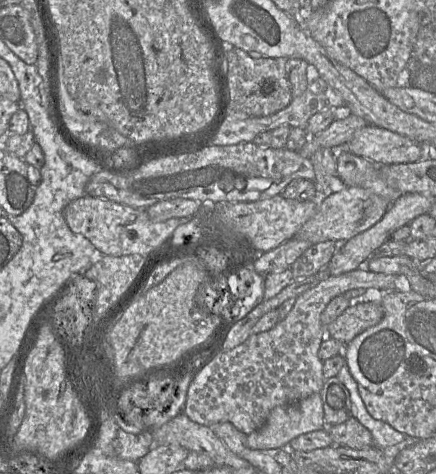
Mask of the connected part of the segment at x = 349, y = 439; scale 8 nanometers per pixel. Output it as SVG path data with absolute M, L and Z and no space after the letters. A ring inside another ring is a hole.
M354 416L341 424L327 425L325 429L337 445L353 449L364 449L374 445L371 432Z

